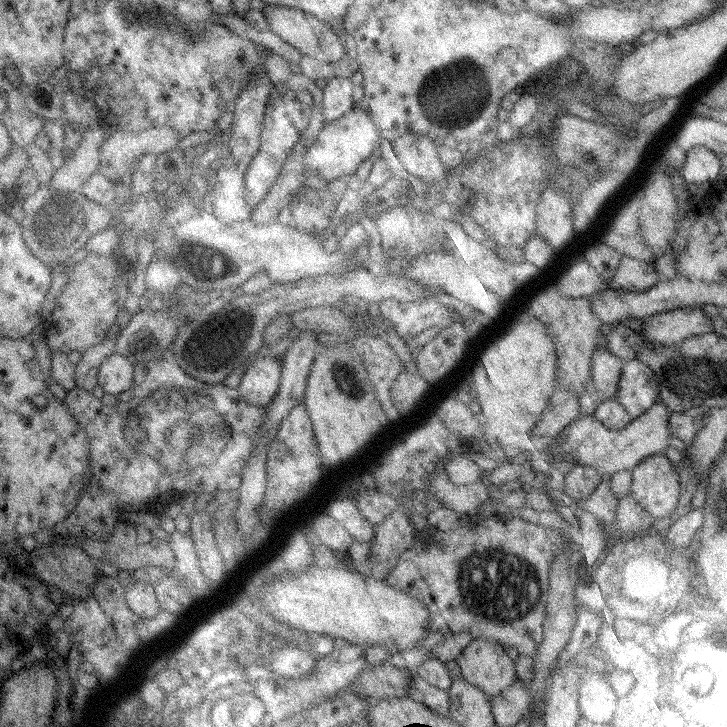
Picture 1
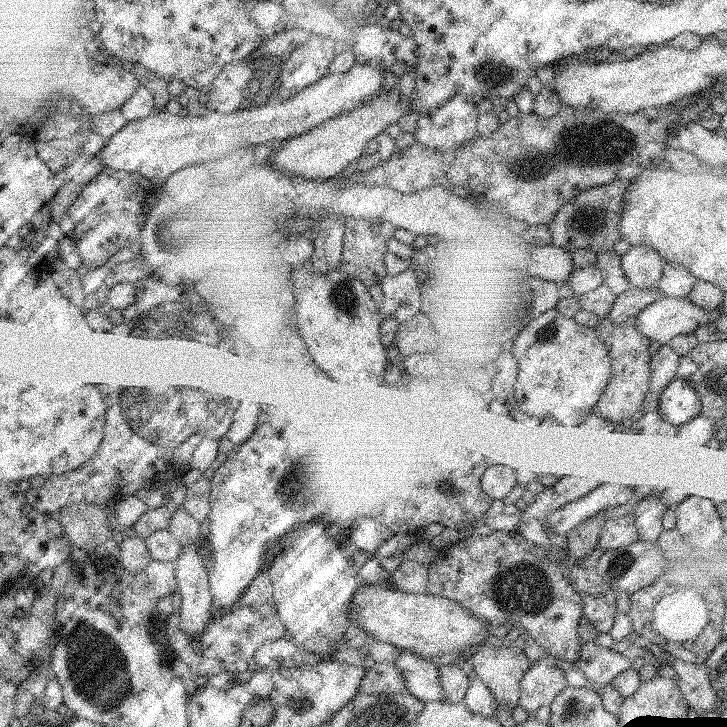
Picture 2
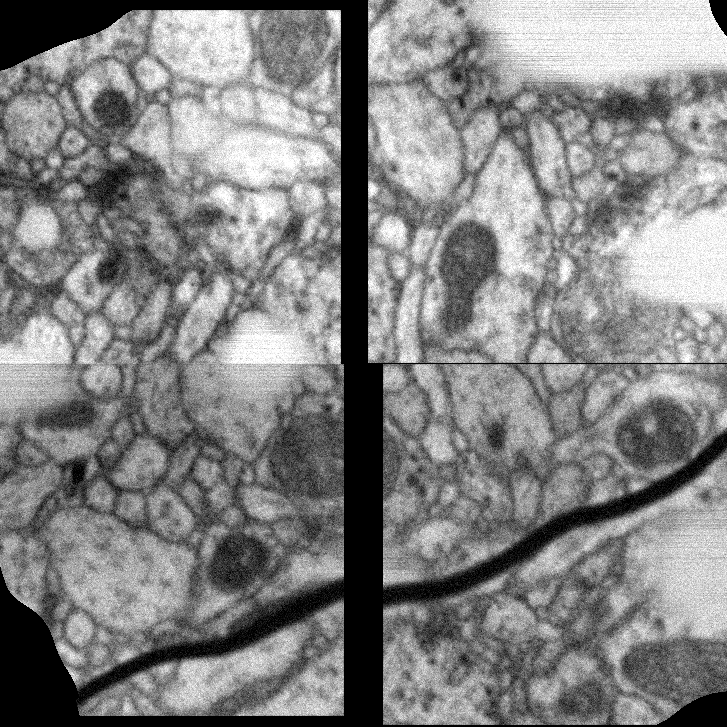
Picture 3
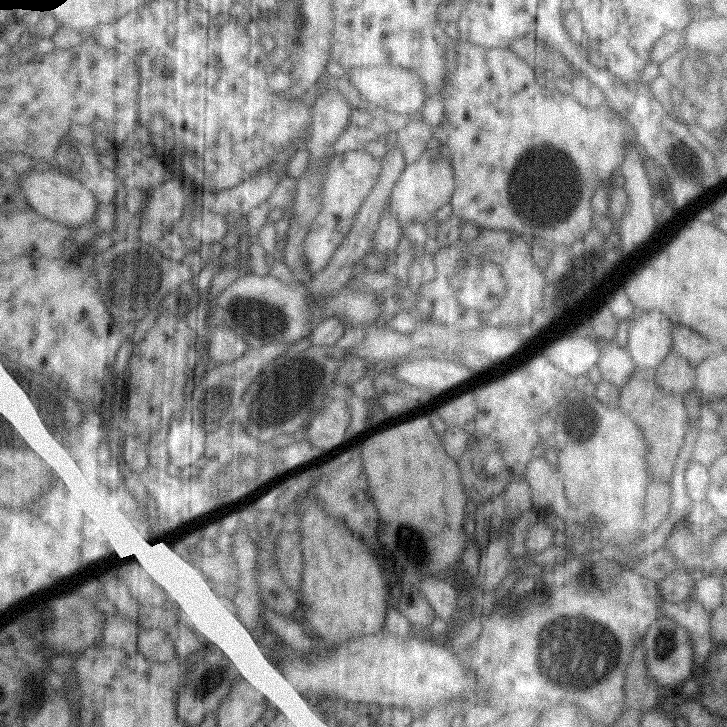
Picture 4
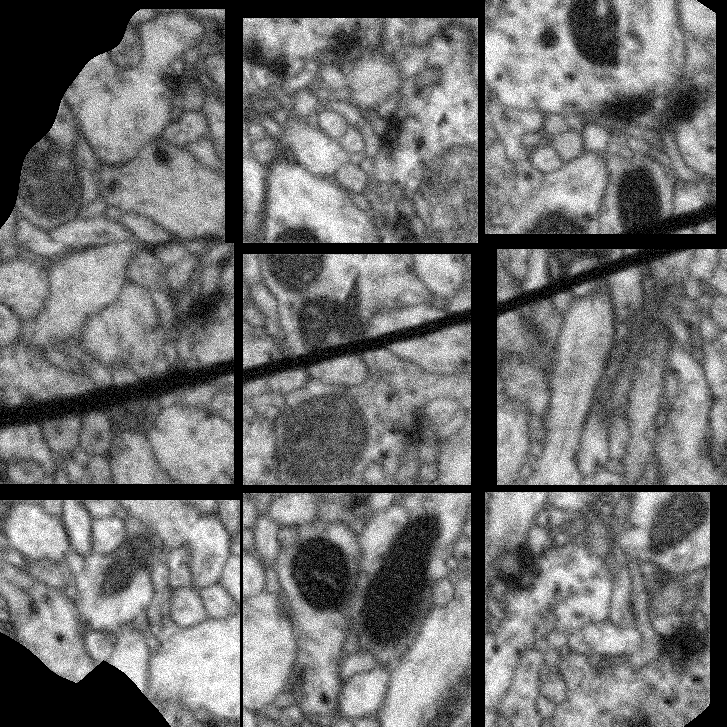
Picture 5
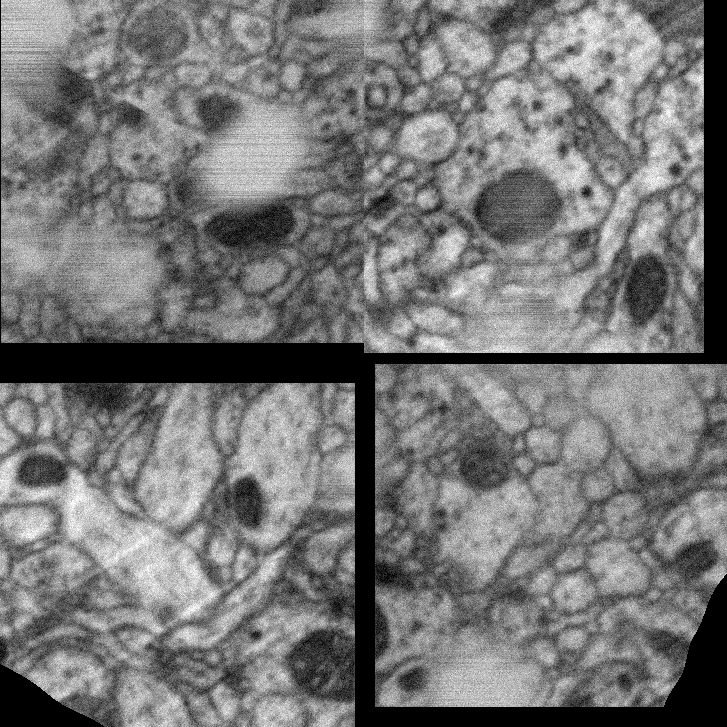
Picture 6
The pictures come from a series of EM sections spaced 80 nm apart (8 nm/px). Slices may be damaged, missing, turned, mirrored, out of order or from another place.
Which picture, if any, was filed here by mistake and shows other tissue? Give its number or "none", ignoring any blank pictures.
none

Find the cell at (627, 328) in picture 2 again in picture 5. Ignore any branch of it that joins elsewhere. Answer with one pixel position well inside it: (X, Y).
(135, 475)

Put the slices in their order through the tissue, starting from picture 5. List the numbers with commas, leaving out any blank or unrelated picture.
5, 3, 2, 1, 4, 6

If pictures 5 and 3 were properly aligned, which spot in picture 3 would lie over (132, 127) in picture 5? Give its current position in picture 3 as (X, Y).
(410, 49)

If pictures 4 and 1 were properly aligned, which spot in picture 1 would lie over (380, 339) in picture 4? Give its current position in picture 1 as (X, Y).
(310, 287)

